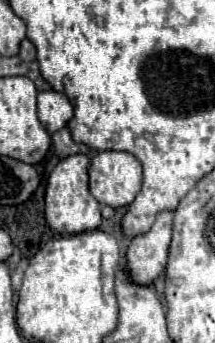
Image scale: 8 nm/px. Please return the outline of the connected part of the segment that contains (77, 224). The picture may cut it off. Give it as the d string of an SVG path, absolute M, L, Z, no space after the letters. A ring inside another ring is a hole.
M73 154L63 158L47 178L45 188L45 220L59 234L79 234L95 230L101 224L101 206L89 192L89 156Z

